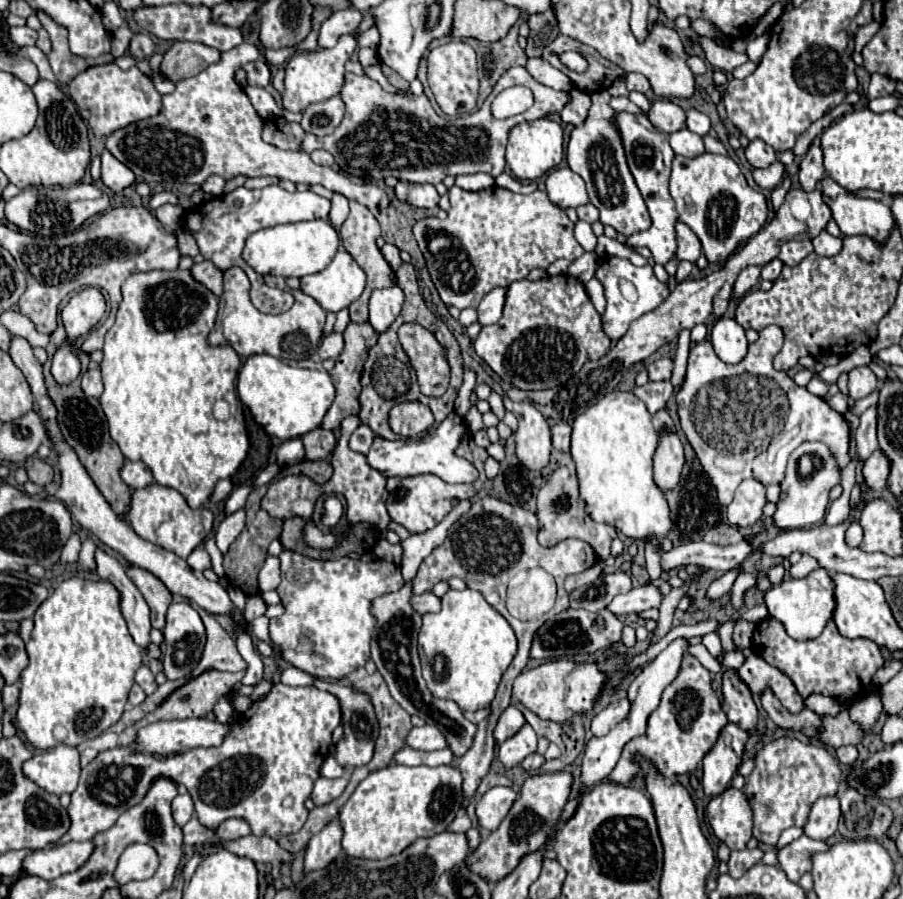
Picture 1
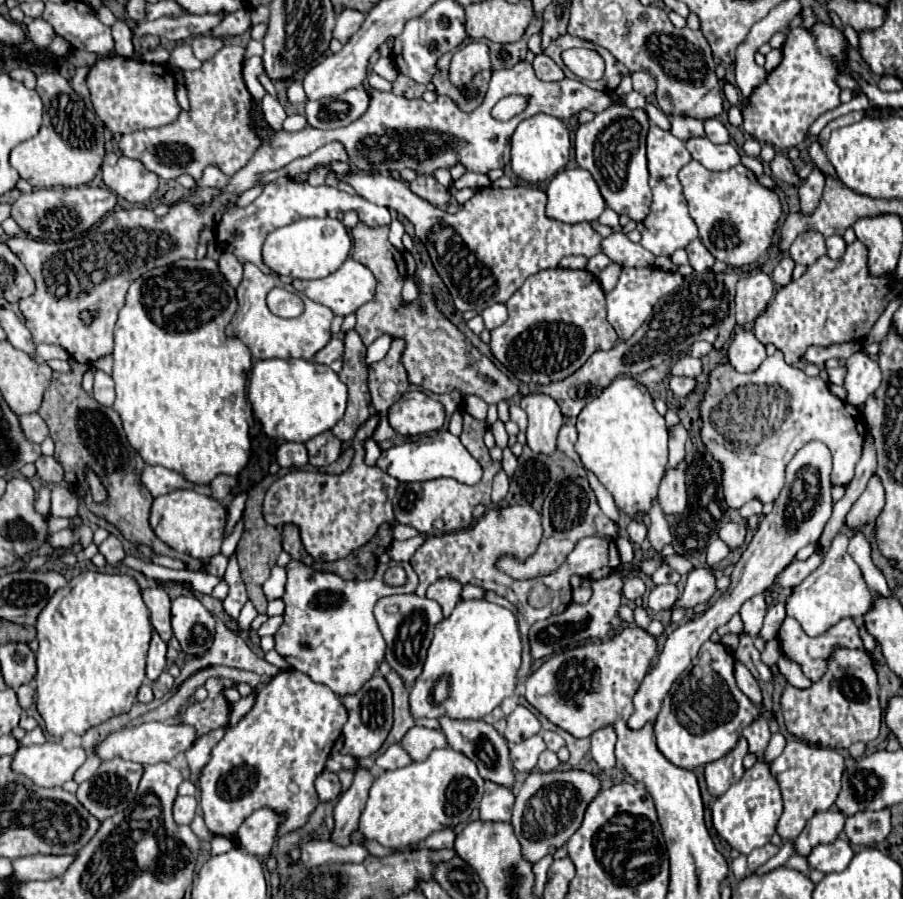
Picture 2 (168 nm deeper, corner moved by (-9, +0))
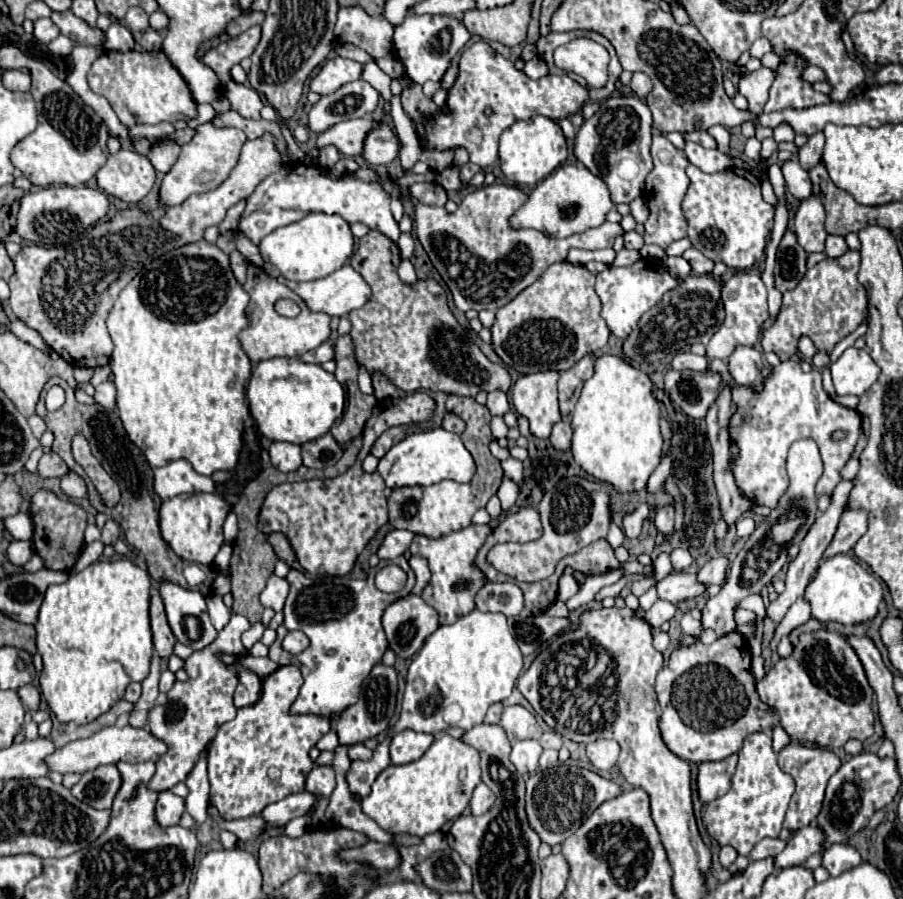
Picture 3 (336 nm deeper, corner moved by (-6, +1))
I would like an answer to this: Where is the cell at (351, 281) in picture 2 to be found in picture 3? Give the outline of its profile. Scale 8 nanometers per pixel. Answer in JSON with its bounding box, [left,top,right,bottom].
[279,264,371,316]

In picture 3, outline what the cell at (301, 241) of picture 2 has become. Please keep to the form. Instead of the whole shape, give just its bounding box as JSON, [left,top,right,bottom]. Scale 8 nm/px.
[259,210,353,282]

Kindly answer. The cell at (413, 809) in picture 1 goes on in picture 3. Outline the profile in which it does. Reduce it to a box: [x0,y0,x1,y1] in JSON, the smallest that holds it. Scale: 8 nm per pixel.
[361,734,481,836]

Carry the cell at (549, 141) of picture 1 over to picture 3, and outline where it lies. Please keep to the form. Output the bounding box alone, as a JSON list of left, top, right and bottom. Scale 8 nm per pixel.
[499,116,567,186]

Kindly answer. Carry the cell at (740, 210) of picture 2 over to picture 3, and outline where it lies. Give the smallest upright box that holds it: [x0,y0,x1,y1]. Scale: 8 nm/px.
[683,164,773,270]

